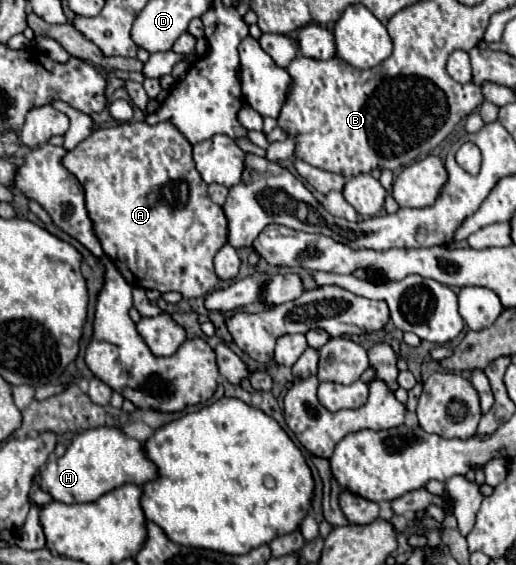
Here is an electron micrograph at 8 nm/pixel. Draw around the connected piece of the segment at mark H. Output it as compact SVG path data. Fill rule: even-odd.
M91 428L75 436L61 458L51 458L45 468L41 468L33 482L39 484L41 490L49 492L53 500L75 504L75 502L95 502L99 496L111 492L123 484L143 486L145 482L155 478L155 464L145 458L143 444L125 436L119 428Z

